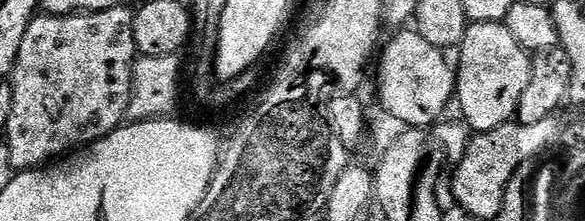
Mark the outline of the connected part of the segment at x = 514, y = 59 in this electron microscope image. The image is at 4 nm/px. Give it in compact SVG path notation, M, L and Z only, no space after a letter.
M478 21L469 24L458 46L460 66L455 66L455 100L460 101L460 109L468 120L467 128L476 133L494 131L494 127L509 124L516 116L518 99L530 83L532 59L527 49L523 49L510 35L510 31L498 21Z

